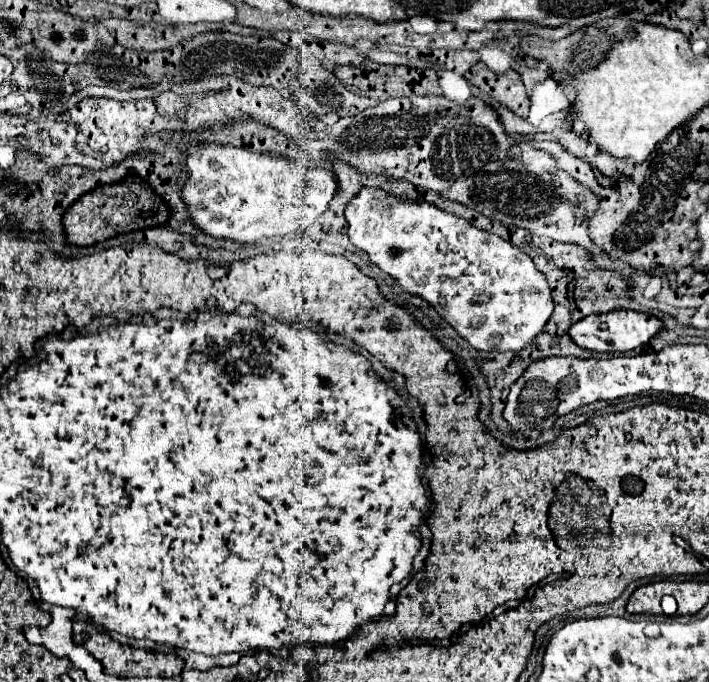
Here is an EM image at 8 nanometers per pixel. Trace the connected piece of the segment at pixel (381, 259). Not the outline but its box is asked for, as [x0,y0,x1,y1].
[345,189,553,353]

